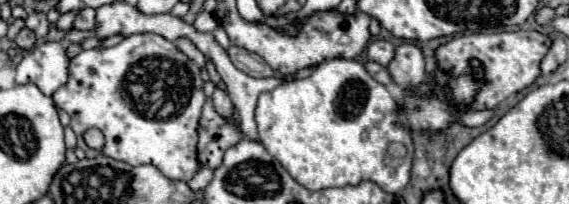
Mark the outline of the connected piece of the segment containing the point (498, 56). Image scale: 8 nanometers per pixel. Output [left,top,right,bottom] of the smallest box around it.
[437,30,551,110]

